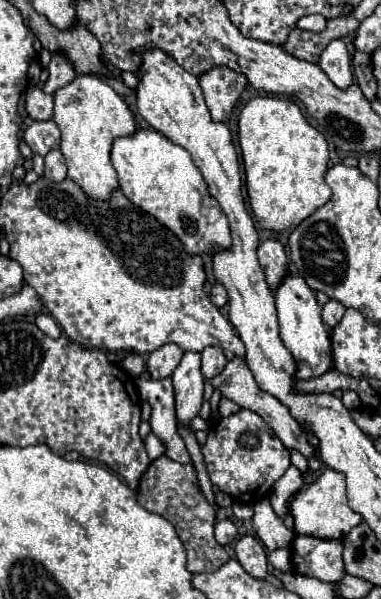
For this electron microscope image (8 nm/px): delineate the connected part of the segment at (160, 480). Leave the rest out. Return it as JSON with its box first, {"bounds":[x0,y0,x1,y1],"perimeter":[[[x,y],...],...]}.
{"bounds":[138,456,230,574],"perimeter":[[[168,456],[156,458],[140,480],[138,502],[148,512],[164,516],[176,528],[176,534],[180,536],[180,540],[184,542],[186,552],[188,552],[188,570],[190,572],[194,572],[194,574],[214,572],[228,562],[228,558],[230,558],[228,552],[214,538],[216,512],[202,496],[198,478],[196,478],[196,470],[190,464],[180,464],[180,462],[168,460]]]}

